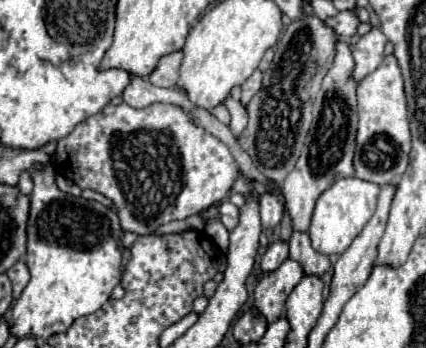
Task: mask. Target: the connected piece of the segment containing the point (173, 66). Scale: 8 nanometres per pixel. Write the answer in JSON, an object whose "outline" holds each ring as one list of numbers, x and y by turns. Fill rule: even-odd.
{"outline":[[173,52,173,54,163,56,163,60,159,60,155,72,151,72,149,82,155,86,161,86,161,88,173,88,177,82,177,76,179,76,181,58,183,58,181,52]]}

